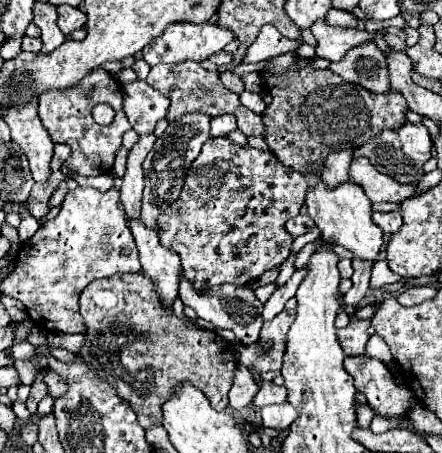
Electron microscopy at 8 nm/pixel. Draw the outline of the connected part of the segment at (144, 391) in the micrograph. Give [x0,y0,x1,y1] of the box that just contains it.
[80,274,238,428]

